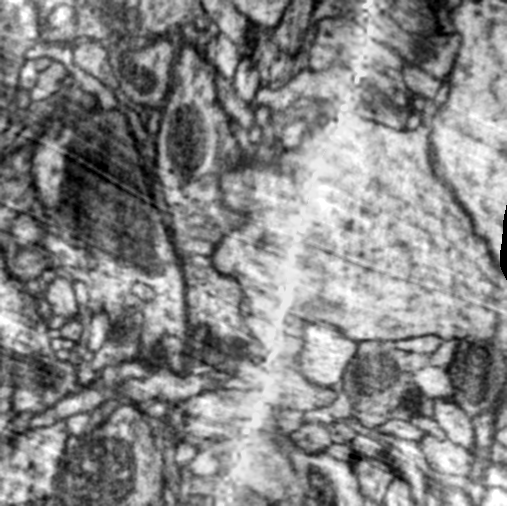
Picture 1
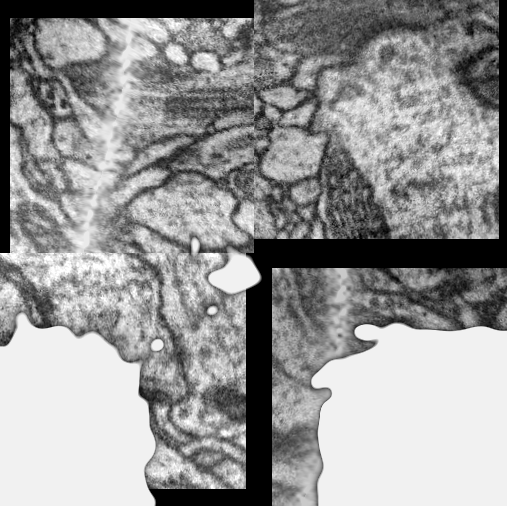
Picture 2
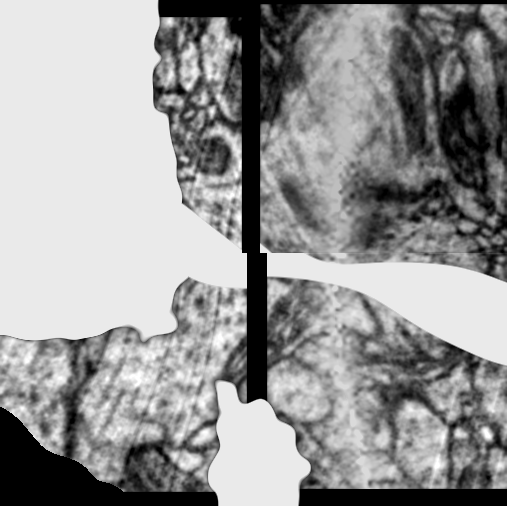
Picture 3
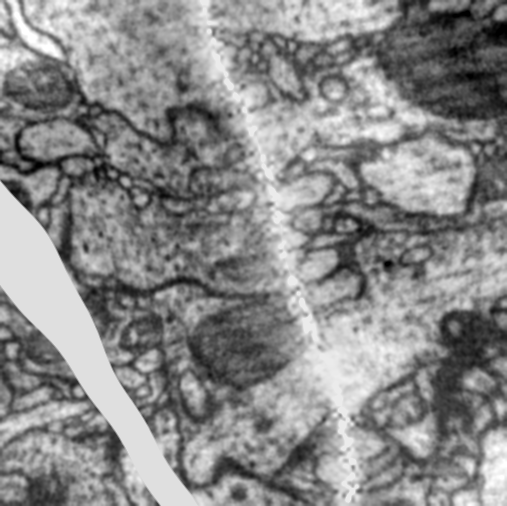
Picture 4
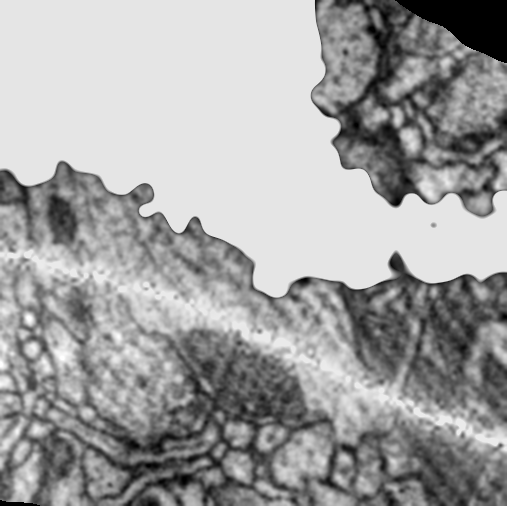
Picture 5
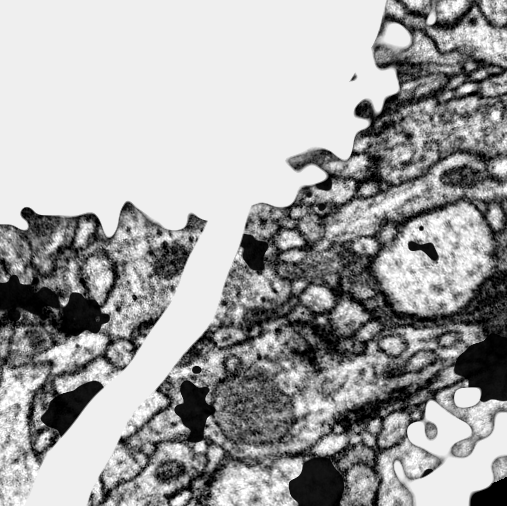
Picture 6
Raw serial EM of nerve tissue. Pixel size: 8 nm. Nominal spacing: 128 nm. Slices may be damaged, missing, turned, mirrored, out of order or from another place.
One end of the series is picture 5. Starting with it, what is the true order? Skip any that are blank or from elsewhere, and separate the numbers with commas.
5, 2, 3, 1, 4, 6

